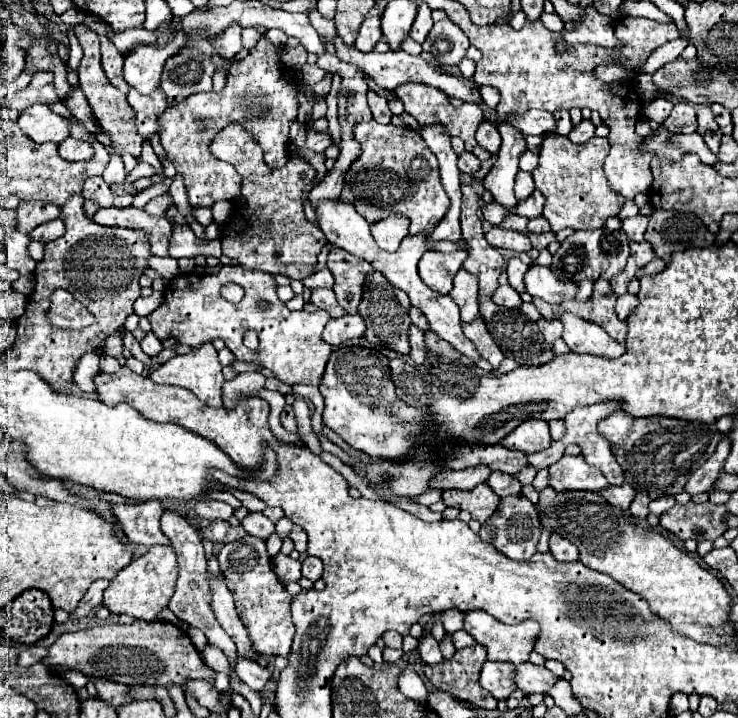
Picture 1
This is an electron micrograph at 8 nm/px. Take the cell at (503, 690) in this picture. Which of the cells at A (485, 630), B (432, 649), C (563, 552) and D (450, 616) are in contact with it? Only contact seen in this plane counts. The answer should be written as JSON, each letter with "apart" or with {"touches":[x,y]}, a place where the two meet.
{"A":{"touches":[500,661]},"B":"apart","C":"apart","D":"apart"}

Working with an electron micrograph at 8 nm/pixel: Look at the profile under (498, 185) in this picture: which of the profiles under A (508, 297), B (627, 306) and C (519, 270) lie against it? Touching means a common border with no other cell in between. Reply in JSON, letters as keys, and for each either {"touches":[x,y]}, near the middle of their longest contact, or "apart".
{"A":"apart","B":"apart","C":"apart"}

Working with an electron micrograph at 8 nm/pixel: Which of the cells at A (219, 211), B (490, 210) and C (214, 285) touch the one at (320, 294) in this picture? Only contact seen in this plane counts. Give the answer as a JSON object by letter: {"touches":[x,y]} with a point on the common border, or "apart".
{"A":"apart","B":"apart","C":{"touches":[325,311]}}

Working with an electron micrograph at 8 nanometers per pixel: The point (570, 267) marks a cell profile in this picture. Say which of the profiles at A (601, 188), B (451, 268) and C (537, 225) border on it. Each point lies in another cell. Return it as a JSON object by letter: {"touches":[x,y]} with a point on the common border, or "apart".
{"A":{"touches":[589,229]},"B":"apart","C":"apart"}

